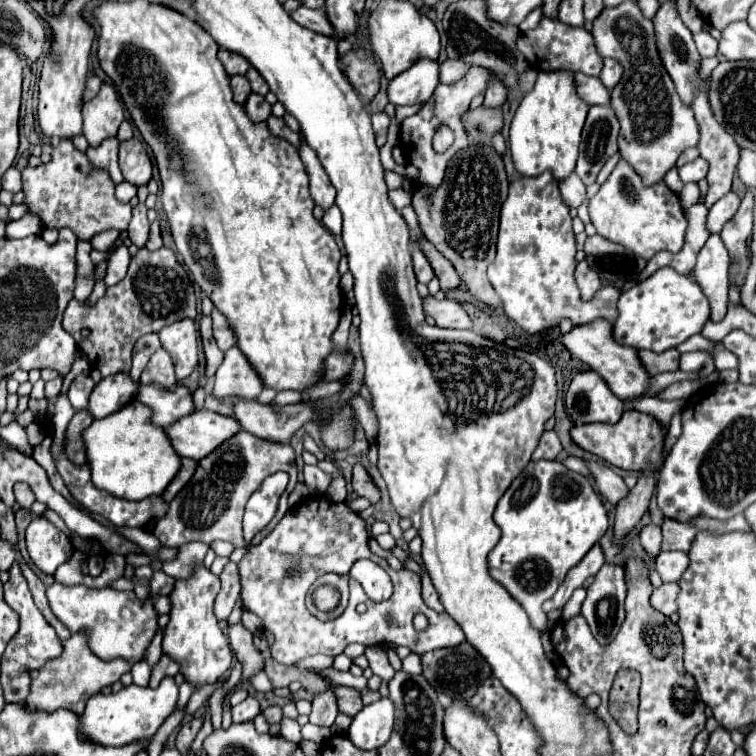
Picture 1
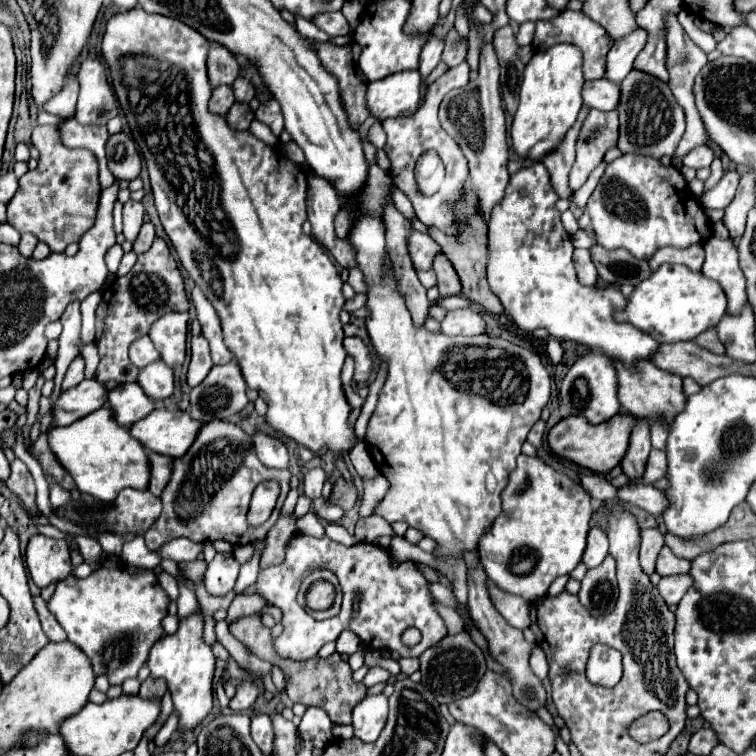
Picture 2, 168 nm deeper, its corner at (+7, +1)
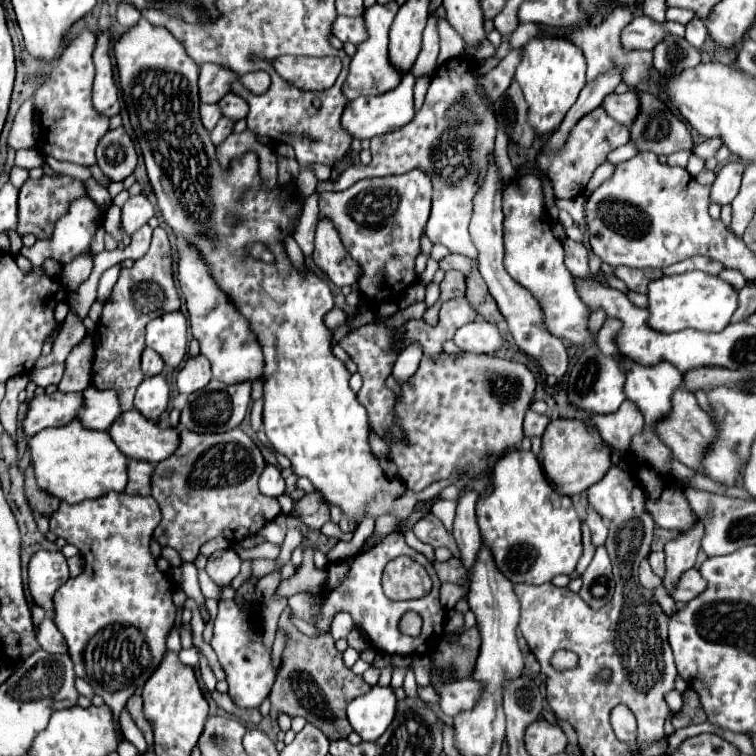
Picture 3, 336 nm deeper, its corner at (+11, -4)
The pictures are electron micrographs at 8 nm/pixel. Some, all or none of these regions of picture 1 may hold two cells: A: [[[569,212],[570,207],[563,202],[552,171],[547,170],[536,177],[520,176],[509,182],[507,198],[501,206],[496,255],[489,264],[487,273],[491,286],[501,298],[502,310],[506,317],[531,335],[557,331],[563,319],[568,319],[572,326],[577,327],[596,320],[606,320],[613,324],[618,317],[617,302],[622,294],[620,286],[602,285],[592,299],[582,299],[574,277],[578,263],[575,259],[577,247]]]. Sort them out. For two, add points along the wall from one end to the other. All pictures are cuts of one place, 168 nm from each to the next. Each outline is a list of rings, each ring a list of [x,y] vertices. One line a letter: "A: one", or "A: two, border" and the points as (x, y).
A: one

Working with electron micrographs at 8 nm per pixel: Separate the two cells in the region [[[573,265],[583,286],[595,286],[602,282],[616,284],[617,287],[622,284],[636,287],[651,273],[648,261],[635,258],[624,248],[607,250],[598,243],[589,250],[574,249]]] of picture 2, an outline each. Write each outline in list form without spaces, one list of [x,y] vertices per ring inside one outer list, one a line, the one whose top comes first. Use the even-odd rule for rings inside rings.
[[[596,243],[589,251],[602,283],[616,284],[617,287],[632,284],[636,287],[639,282],[650,276],[648,261],[635,258],[624,248],[607,250]]]
[[[574,249],[573,265],[580,284],[583,284],[583,286],[600,284],[600,279],[596,267],[592,263],[589,250]]]

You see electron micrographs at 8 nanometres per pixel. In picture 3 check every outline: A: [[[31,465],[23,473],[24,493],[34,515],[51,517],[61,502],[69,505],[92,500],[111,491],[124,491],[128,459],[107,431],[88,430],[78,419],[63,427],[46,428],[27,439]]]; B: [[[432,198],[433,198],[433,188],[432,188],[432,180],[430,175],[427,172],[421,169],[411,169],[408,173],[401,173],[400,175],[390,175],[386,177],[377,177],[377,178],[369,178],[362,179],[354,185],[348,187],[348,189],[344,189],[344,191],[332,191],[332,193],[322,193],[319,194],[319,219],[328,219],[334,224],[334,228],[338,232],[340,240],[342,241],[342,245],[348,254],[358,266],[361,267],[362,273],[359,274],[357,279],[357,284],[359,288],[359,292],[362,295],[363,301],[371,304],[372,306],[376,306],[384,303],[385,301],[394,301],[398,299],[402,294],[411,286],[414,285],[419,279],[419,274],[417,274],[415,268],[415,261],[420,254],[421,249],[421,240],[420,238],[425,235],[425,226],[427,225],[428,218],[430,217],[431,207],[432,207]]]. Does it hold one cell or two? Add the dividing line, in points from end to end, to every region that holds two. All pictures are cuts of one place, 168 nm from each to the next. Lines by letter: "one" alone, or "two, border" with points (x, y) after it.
A: two, border (31, 464), (38, 487), (61, 501)
B: one

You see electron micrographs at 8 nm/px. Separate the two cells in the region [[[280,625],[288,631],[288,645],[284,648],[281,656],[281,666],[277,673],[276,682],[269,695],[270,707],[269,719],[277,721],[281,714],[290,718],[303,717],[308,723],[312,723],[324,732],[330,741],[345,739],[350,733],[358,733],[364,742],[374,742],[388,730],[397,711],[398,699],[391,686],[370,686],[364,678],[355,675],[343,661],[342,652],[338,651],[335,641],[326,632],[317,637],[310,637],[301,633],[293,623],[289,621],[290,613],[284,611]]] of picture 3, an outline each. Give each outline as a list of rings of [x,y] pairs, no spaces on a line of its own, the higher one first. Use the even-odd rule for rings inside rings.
[[[288,611],[281,614],[280,625],[288,631],[288,645],[282,653],[281,666],[269,695],[272,704],[269,719],[277,721],[281,714],[290,718],[303,717],[323,731],[330,741],[347,738],[353,733],[347,719],[347,706],[354,698],[369,691],[371,686],[344,664],[342,652],[336,649],[330,633],[307,636],[289,621]]]
[[[371,686],[347,706],[347,719],[353,732],[364,742],[377,741],[392,723],[398,701],[391,686]]]

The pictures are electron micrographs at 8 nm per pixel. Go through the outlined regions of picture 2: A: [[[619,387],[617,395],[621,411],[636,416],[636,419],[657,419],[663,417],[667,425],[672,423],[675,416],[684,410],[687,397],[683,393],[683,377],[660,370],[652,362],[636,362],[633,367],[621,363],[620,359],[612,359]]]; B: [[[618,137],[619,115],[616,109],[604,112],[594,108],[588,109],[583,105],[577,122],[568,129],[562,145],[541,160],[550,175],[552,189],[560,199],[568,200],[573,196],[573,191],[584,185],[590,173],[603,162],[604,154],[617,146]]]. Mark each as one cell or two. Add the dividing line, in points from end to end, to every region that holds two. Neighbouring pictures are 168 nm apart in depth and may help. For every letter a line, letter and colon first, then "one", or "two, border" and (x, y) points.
A: one
B: two, border (589, 109), (582, 120), (574, 144), (574, 161), (568, 173), (568, 184), (572, 191)

